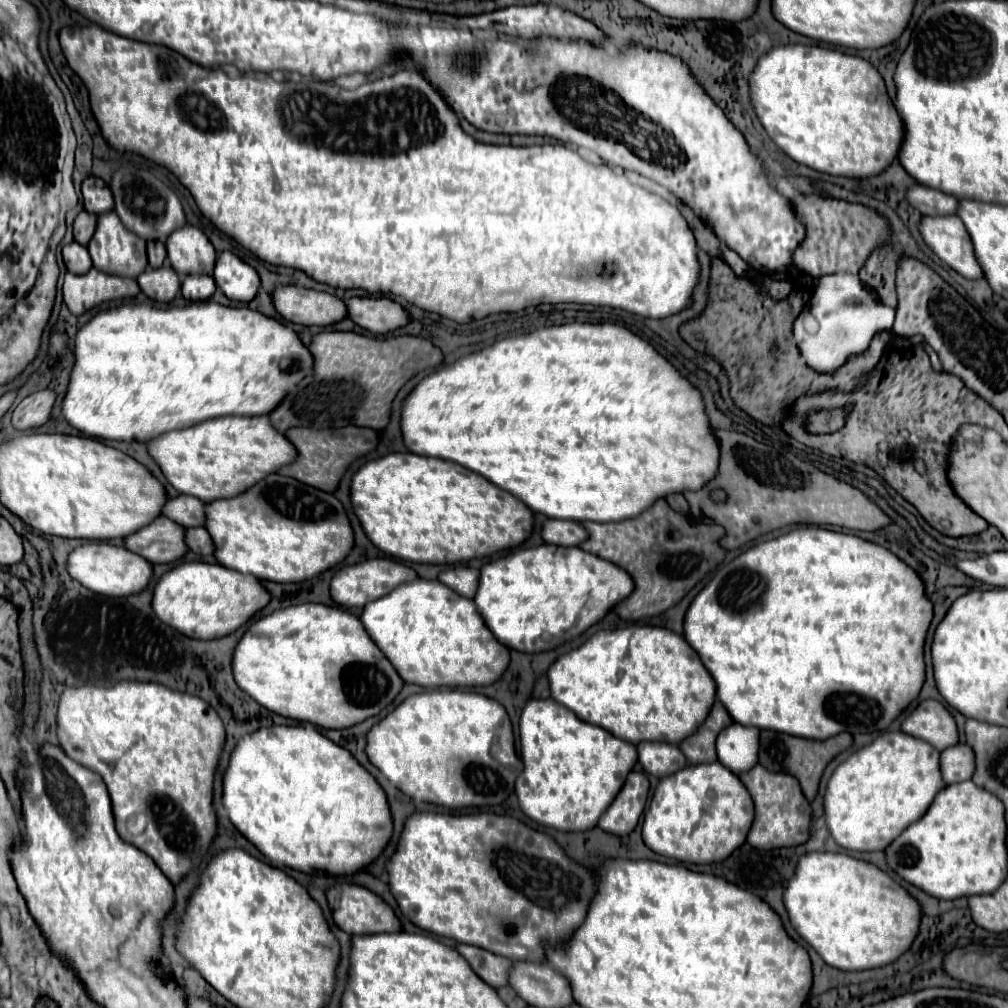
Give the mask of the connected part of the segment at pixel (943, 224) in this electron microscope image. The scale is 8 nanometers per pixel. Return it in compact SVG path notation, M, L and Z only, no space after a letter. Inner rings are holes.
M956 215L922 217L918 231L932 253L936 253L948 267L966 279L982 277L980 265L976 265L976 259L972 257L972 241L968 241L968 231L960 225Z

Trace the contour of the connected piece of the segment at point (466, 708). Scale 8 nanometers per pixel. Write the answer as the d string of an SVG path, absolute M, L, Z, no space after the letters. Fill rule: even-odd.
M432 689L406 697L394 711L372 725L366 735L366 755L370 763L408 797L448 809L502 803L514 791L514 781L522 769L504 707L486 695L460 689Z

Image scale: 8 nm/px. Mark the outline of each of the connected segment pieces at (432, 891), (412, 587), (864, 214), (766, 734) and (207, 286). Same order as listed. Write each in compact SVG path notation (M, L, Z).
M412 813L404 823L394 855L386 863L386 873L392 897L414 925L514 961L532 959L544 963L540 941L564 941L582 923L594 897L590 871L568 859L548 835L530 829L518 819L494 813Z
M414 579L370 601L360 613L372 641L406 683L422 687L490 685L508 667L508 649L486 629L472 599L460 597L440 581Z
M810 195L810 199L796 197L794 207L808 229L804 245L800 245L800 249L794 253L794 263L796 267L800 267L800 271L812 275L814 279L838 271L858 273L868 253L872 253L872 249L884 243L890 235L886 219L862 205Z
M762 731L758 759L770 771L784 771L784 773L794 775L800 781L804 797L808 801L812 801L816 795L816 789L818 789L820 775L822 775L824 767L828 765L828 761L832 757L836 757L840 751L848 749L850 745L852 745L850 733L838 733L826 741L812 741L812 739L800 739L800 737L792 737L792 735L784 735L784 733L776 733L776 731Z
M188 275L182 281L182 295L190 301L206 301L212 297L216 283L212 283L210 275Z

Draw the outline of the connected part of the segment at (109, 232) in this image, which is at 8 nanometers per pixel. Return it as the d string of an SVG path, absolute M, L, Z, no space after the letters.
M114 211L98 215L98 227L96 227L96 233L94 233L92 241L88 243L88 247L90 247L90 257L92 257L94 267L104 273L136 279L148 265L146 241L142 237L138 237L136 233L132 233L130 229L126 229Z

